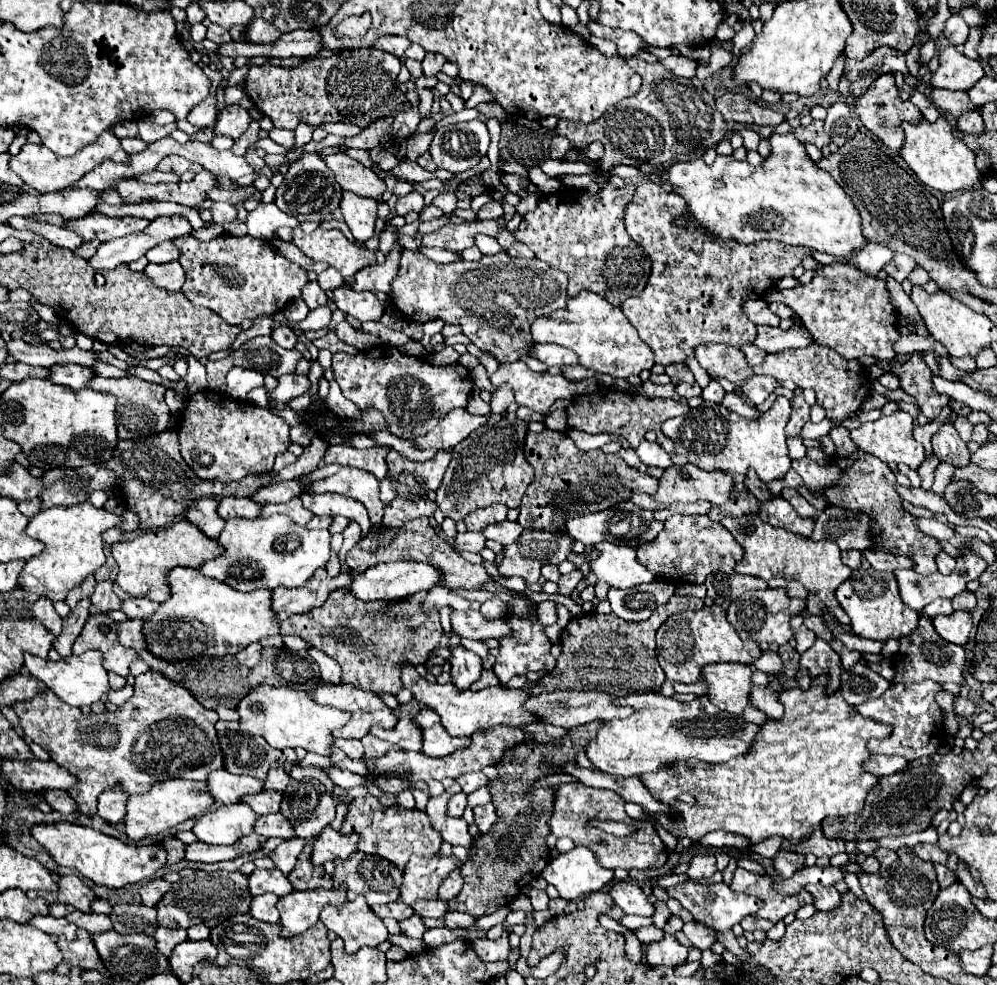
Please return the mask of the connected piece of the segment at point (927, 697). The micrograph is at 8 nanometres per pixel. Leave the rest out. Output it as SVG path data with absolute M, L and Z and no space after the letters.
M931 679L913 683L913 685L905 685L905 683L897 683L891 685L881 697L865 701L861 705L857 705L855 709L863 715L863 717L871 717L879 723L887 723L893 727L891 735L887 739L869 739L867 743L867 751L873 755L901 755L907 761L919 759L919 757L927 757L933 755L937 751L937 743L941 739L943 733L943 713L941 707L935 701L935 695L941 691L943 687Z

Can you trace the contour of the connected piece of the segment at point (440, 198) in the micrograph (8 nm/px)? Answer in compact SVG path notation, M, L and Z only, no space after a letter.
M439 193L435 199L433 199L433 205L439 207L445 215L451 215L455 211L455 203L457 203L457 197L453 193Z

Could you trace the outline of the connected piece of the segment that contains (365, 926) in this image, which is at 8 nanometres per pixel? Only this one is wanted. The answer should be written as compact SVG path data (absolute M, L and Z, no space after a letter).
M361 895L343 905L323 907L321 921L329 931L337 933L345 941L345 949L359 951L361 947L377 947L387 941L389 935L383 921L371 911Z

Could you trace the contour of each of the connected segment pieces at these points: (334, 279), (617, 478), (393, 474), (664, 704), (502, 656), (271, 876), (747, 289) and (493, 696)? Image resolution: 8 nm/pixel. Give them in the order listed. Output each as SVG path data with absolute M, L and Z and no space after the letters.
M333 267L325 269L323 273L319 273L317 281L319 281L321 289L327 289L327 291L333 291L333 289L337 289L337 287L341 287L341 285L345 283L343 277L341 277L341 275L337 273L337 269L333 269Z
M545 429L541 433L525 435L525 459L535 469L535 479L527 487L521 501L521 515L517 523L523 529L563 529L563 521L603 511L619 501L627 501L633 493L653 495L657 489L657 479L643 475L629 467L619 455L605 455L601 449L581 451L571 441L569 435Z
M391 449L385 457L389 471L381 481L383 503L389 503L395 497L427 497L427 491L435 491L439 487L449 461L449 451L439 451L435 459L417 463L401 457L395 449Z
M633 693L619 697L613 703L623 707L629 705L635 711L627 719L603 721L597 729L597 737L585 745L585 755L593 767L611 773L613 777L641 775L681 759L725 763L731 757L747 753L759 731L759 725L715 709L707 697L695 697L691 703L681 703L661 693Z
M507 613L505 621L511 627L511 635L505 635L499 639L499 655L497 655L497 661L493 665L493 671L499 677L501 685L507 685L507 681L511 677L525 675L527 671L553 671L557 659L549 653L551 641L545 635L545 629L535 621L531 621L527 617L513 615L513 613Z
M255 869L249 875L249 893L251 895L265 895L275 893L277 897L291 893L291 883L279 869Z
M641 181L635 185L635 195L633 195L633 201L627 205L625 209L625 227L627 227L627 233L631 235L631 239L643 247L643 251L649 255L651 259L651 275L647 279L647 285L645 289L635 295L635 297L629 297L625 303L623 303L623 313L625 317L629 319L629 323L639 331L639 337L643 339L643 343L649 345L649 349L653 351L655 355L655 363L659 365L671 365L671 363L683 363L689 355L693 355L693 347L699 345L699 343L725 343L725 345L733 345L733 347L741 347L745 343L753 343L755 341L755 325L747 319L747 315L743 313L743 301L751 299L751 297L763 297L769 289L775 287L775 281L781 279L781 277L787 277L787 275L793 275L793 267L801 265L801 259L807 253L805 247L793 247L793 245L787 245L787 243L781 243L781 241L757 241L757 243L739 243L739 241L733 241L733 239L721 239L721 237L713 237L709 235L707 231L703 231L703 227L699 227L699 223L691 218L685 225L677 225L675 220L686 213L687 201L677 195L677 193L671 193L671 191L665 191L663 187L655 185L653 181Z
M411 663L401 665L401 681L405 689L413 693L413 699L419 701L423 707L431 709L439 715L441 725L451 733L453 737L471 737L471 733L479 729L489 729L491 725L511 725L521 727L527 723L535 723L535 717L531 713L523 713L523 701L527 701L529 691L523 689L507 689L507 687L485 687L481 691L457 691L451 683L439 685L429 683L425 677L421 677Z

